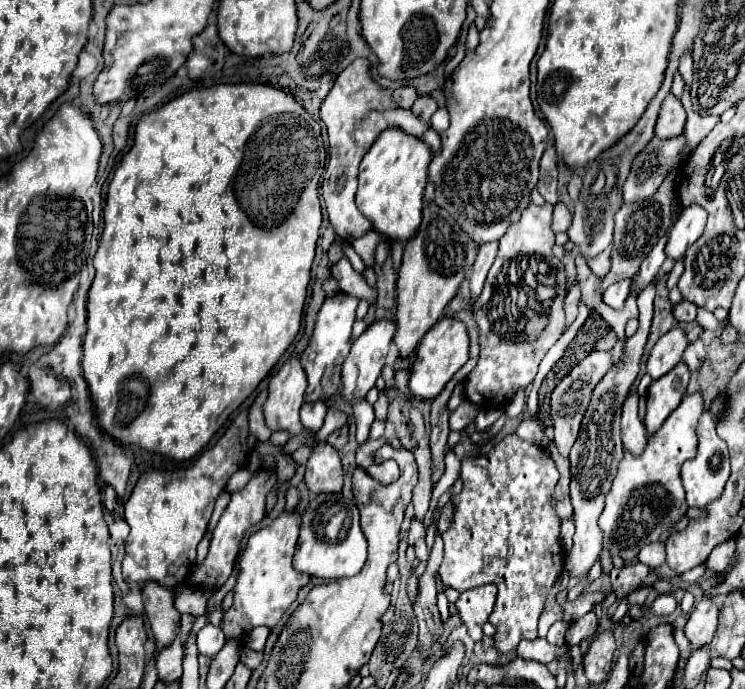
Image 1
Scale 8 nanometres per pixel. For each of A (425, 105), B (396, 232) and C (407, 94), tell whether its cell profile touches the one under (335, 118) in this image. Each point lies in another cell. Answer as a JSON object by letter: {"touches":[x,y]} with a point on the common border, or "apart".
{"A":{"touches":[419,118]},"B":{"touches":[361,161]},"C":{"touches":[396,104]}}

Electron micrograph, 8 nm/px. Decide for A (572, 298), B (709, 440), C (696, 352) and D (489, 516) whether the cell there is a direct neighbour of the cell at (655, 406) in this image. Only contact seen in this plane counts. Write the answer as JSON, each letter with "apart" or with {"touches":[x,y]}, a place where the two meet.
{"A":"apart","B":"apart","C":{"touches":[687,365]},"D":"apart"}

